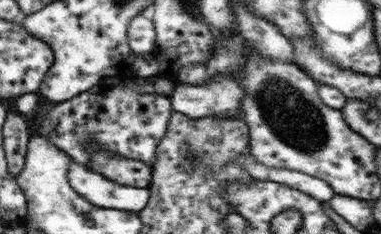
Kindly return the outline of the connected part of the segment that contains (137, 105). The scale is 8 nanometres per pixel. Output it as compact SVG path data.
M105 78L83 94L55 105L45 117L32 121L32 127L36 127L33 129L37 135L49 138L55 146L59 146L75 159L75 163L85 167L91 161L89 143L97 143L113 155L143 161L153 166L157 163L157 145L167 133L171 111L174 109L168 96L142 94L127 85L113 84L111 78Z

